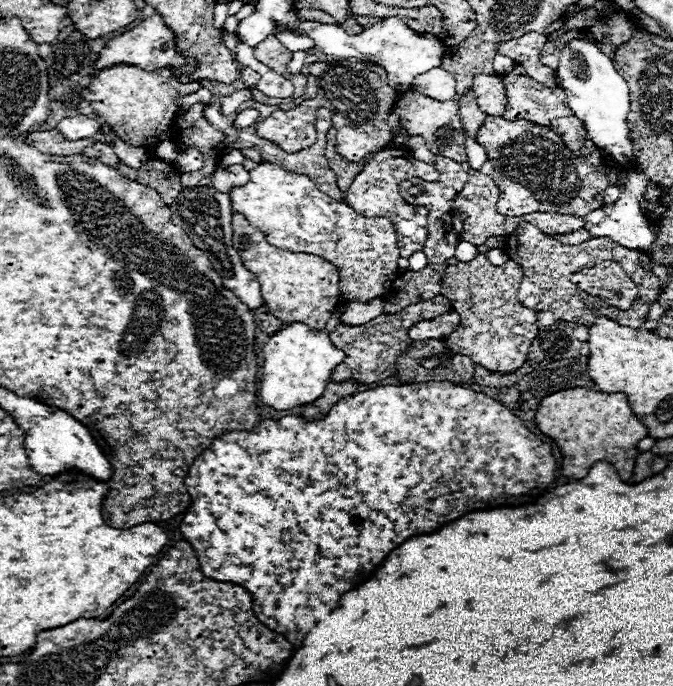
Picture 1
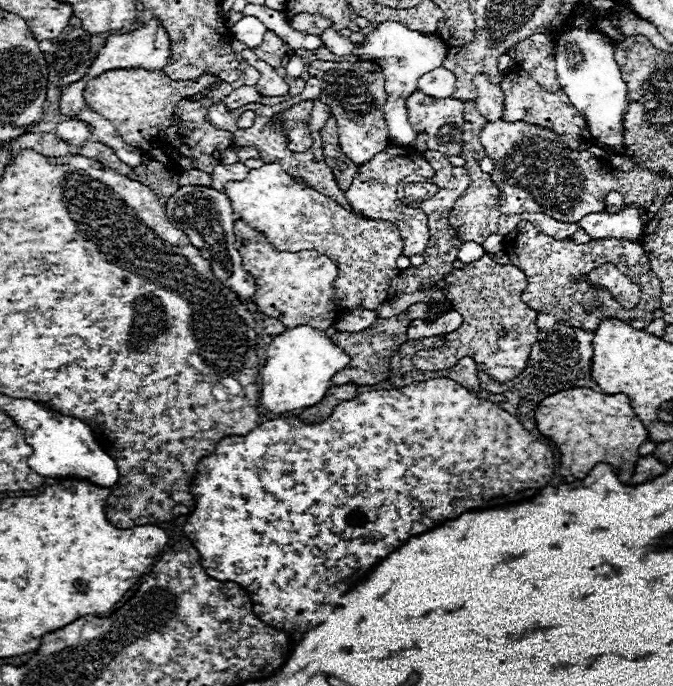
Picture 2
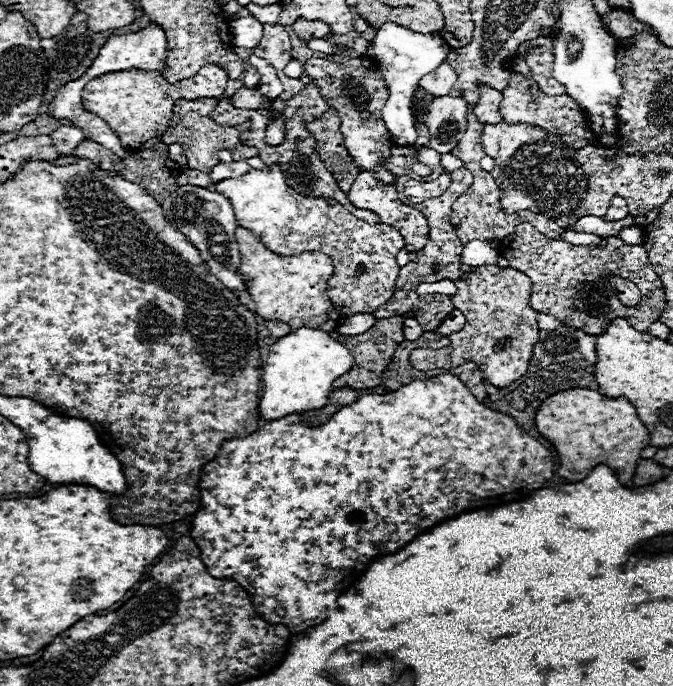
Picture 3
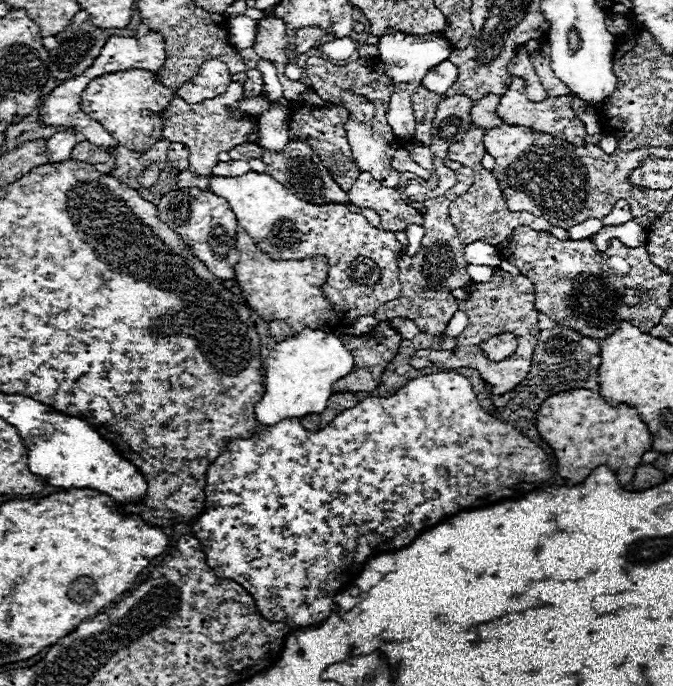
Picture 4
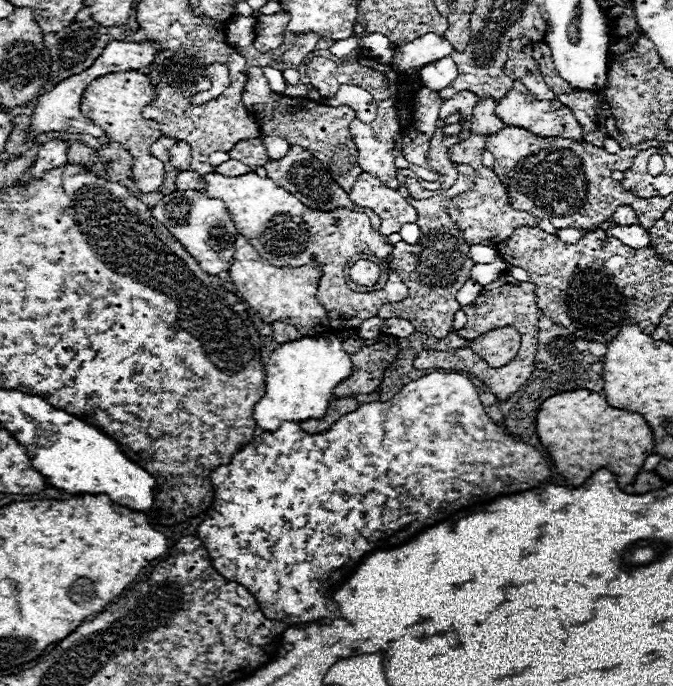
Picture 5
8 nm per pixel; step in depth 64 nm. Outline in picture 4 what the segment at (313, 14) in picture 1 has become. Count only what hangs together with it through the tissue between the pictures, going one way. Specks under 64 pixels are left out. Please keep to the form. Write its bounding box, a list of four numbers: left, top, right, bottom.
[294,26,326,56]

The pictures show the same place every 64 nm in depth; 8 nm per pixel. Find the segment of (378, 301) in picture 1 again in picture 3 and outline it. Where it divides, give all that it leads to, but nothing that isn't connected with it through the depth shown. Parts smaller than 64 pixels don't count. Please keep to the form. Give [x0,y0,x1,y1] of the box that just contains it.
[338,314,374,336]

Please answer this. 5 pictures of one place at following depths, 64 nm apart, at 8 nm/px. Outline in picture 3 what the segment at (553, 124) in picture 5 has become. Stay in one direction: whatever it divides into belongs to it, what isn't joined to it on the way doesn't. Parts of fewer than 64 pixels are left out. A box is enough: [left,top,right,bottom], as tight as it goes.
[500,74,588,150]

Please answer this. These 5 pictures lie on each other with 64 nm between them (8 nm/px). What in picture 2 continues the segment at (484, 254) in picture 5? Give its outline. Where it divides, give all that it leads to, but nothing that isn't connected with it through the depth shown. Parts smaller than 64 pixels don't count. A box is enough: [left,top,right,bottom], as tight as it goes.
[460,242,486,264]

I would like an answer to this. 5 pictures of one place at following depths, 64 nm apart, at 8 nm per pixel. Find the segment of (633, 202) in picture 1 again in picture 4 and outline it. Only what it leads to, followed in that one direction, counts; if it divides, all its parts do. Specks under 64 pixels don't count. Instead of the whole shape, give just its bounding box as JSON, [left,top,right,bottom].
[568,218,602,240]

